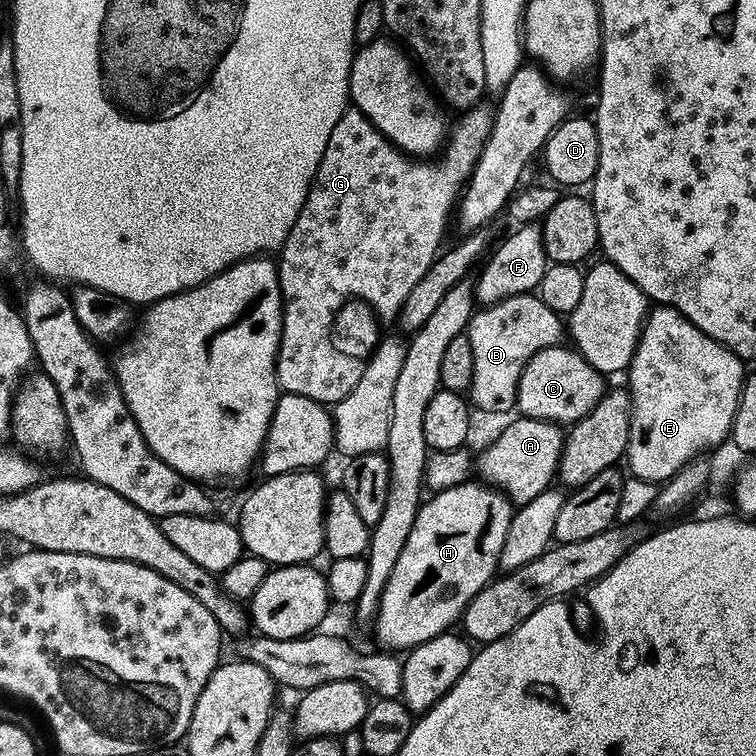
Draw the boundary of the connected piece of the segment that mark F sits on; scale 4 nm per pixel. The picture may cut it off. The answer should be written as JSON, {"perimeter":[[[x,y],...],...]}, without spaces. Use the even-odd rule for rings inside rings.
{"perimeter":[[[539,223],[524,224],[509,233],[509,236],[500,245],[498,245],[499,243],[495,245],[496,253],[494,253],[494,248],[491,255],[483,261],[485,264],[484,269],[480,272],[480,277],[475,277],[474,296],[481,305],[487,306],[511,296],[535,293],[539,289],[544,272],[550,266],[544,249],[544,229]]]}

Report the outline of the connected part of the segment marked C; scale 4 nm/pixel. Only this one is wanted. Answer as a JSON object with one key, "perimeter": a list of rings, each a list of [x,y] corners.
{"perimeter":[[[557,346],[536,352],[521,372],[517,386],[517,409],[530,420],[550,420],[571,426],[581,420],[606,394],[606,376],[596,370],[575,347]]]}

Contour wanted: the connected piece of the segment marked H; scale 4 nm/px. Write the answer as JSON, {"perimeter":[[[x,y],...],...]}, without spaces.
{"perimeter":[[[480,482],[459,484],[445,492],[435,493],[432,501],[421,503],[410,527],[402,552],[390,572],[389,580],[381,592],[376,607],[377,645],[388,650],[411,650],[453,627],[452,623],[463,617],[466,606],[497,575],[502,542],[506,542],[506,530],[510,530],[514,505],[503,491]]]}

